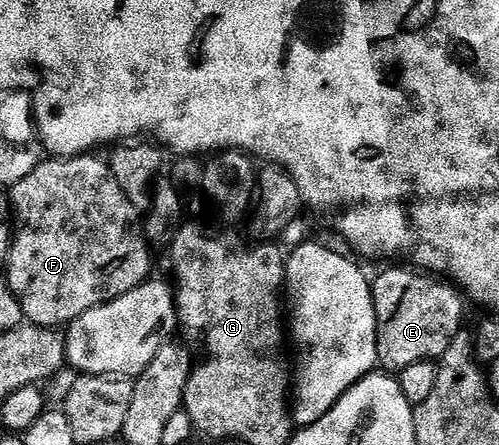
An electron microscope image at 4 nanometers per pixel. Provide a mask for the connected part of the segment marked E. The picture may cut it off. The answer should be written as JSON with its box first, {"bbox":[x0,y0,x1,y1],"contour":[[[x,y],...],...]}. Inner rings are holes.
{"bbox":[373,265,464,373],"contour":[[[395,265],[392,271],[383,271],[373,279],[373,291],[376,296],[383,294],[403,296],[395,308],[387,307],[378,312],[379,336],[377,337],[378,366],[387,373],[400,373],[417,361],[426,359],[437,361],[453,345],[463,323],[464,296],[458,287],[450,281],[444,281],[431,273],[418,270],[402,271]]]}

